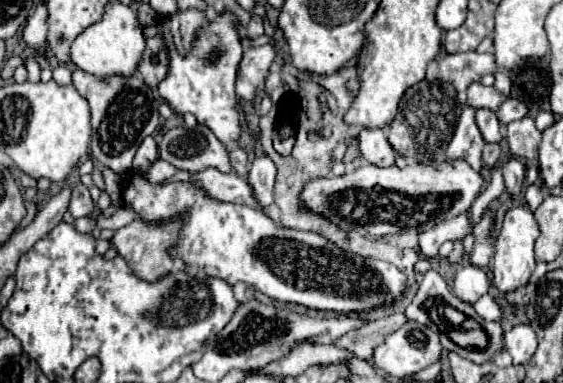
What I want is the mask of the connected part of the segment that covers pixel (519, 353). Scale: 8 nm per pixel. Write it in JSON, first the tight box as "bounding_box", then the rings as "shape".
{"bounding_box":[504,324,536,364],"shape":[[[528,324],[514,326],[504,332],[504,348],[512,356],[514,364],[526,364],[536,352],[536,332]]]}

